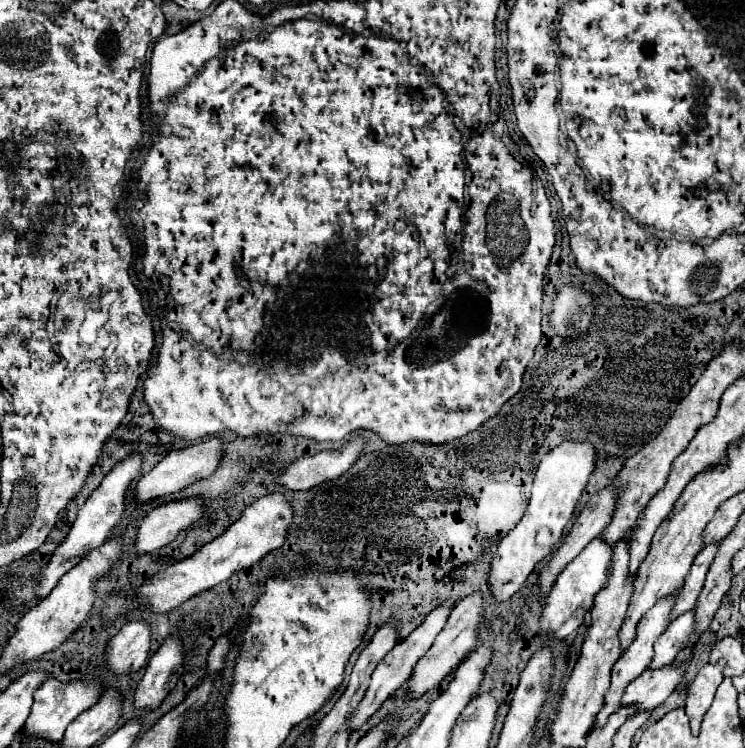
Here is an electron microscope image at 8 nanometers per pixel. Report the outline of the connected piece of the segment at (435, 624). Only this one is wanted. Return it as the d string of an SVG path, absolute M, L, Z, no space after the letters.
M450 599L444 601L444 603L440 603L434 611L430 611L430 613L426 615L426 619L422 621L422 625L420 625L416 631L412 631L400 645L396 645L396 649L392 649L392 653L388 653L388 655L378 663L376 671L372 673L372 683L370 683L370 687L368 687L368 695L364 695L364 701L360 703L360 709L356 709L356 713L352 715L350 731L362 727L362 725L368 721L368 717L374 715L376 709L378 709L390 695L394 695L394 691L396 691L406 679L410 679L412 669L414 669L414 665L418 663L418 659L432 647L434 639L438 637L438 633L440 633L440 631L444 629L444 625L448 623L448 617L450 617L450 613L452 613L452 607L454 607L454 603L452 603Z

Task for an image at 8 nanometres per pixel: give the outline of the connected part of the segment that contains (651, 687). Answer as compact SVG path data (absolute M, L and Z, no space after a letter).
M690 659L688 663L682 663L682 665L646 669L636 681L632 681L632 685L628 685L624 693L624 705L636 703L638 709L644 709L644 711L656 709L678 687L688 667L690 667Z

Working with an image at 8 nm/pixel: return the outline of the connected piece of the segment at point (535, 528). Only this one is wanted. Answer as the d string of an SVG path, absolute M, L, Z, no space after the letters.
M568 439L544 455L534 477L534 487L532 487L528 509L524 517L520 519L520 523L500 541L498 553L492 561L488 583L490 583L492 595L498 601L512 597L526 583L534 567L556 549L562 537L562 531L566 523L570 521L576 509L576 503L590 475L594 473L594 469L596 469L596 447L588 441Z

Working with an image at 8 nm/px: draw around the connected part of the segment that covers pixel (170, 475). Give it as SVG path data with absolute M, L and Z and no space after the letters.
M220 437L192 443L192 445L182 447L182 449L172 449L150 473L144 473L138 479L136 499L138 501L152 501L152 499L160 499L160 497L172 495L176 491L182 491L184 487L212 475L222 459L224 459L224 439L220 439Z

